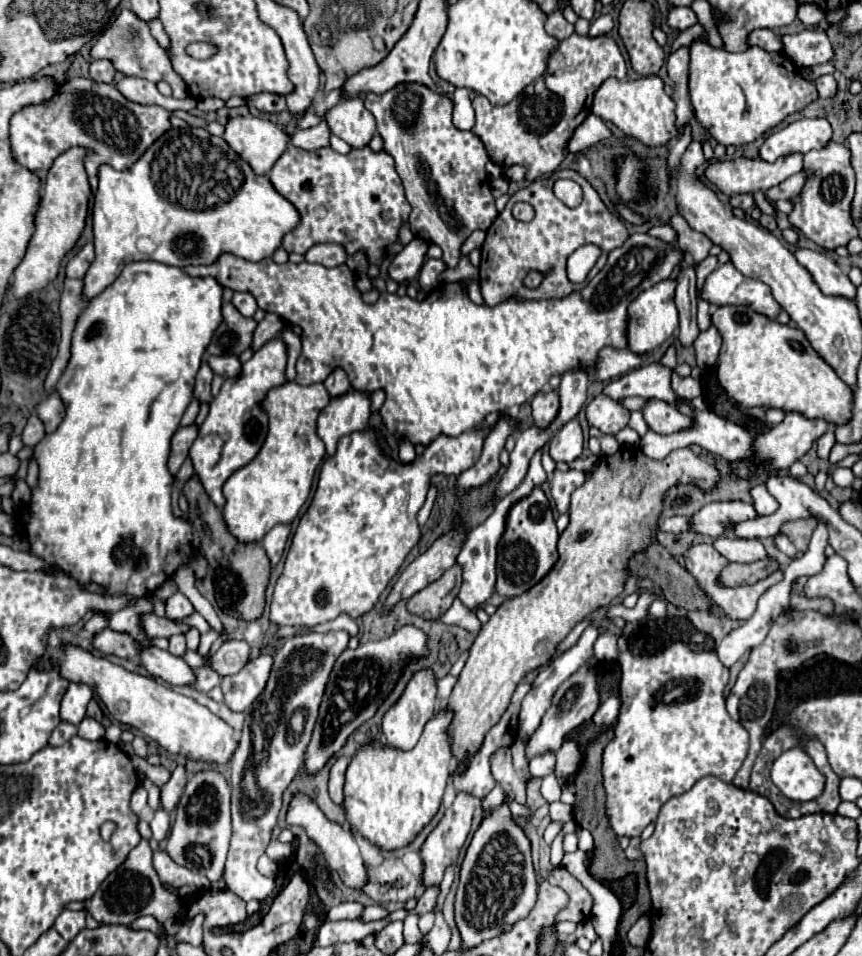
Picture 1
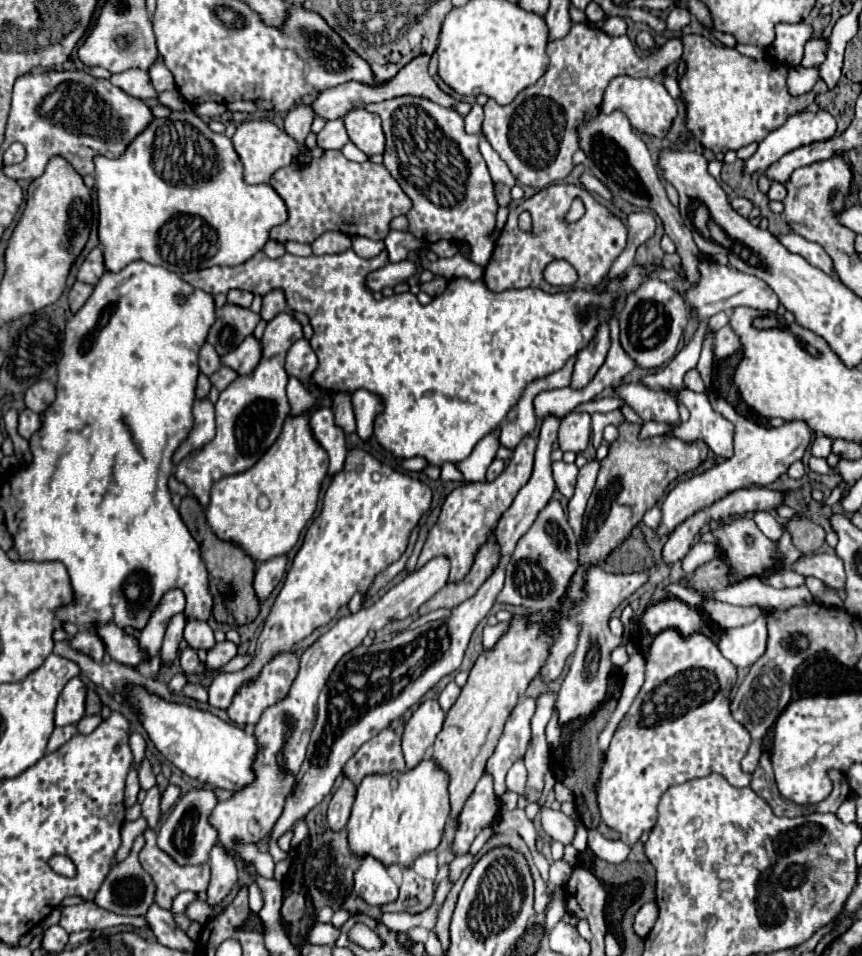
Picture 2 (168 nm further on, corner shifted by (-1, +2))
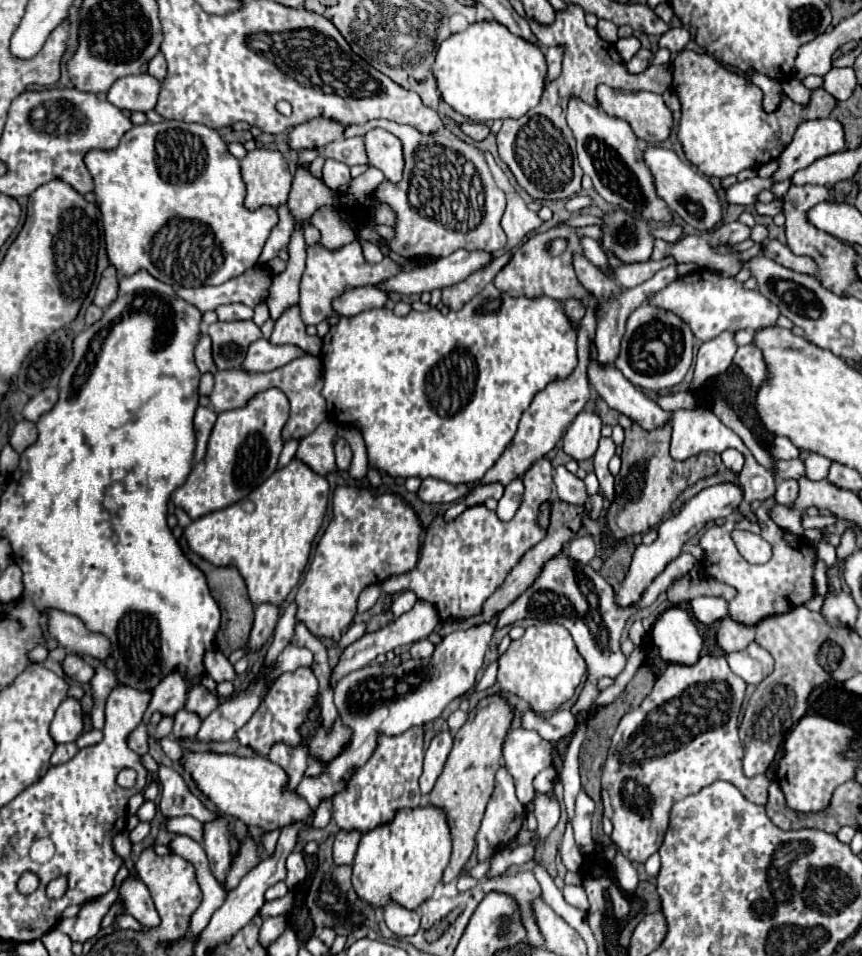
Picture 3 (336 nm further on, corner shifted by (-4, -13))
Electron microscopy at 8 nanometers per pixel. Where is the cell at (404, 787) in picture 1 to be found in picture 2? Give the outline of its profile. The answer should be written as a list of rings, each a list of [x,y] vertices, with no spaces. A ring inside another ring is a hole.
[[[424,758],[406,772],[364,776],[356,788],[352,814],[346,824],[350,850],[358,856],[370,854],[382,864],[412,866],[420,854],[440,844],[450,814],[448,784],[446,770],[434,758]]]

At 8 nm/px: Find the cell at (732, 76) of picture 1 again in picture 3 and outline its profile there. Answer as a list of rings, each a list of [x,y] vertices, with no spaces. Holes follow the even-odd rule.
[[[681,51],[673,59],[673,67],[673,91],[681,103],[677,139],[685,157],[705,177],[723,179],[727,175],[737,175],[743,169],[759,169],[777,159],[803,121],[829,117],[837,103],[825,89],[817,89],[811,93],[807,105],[793,103],[785,97],[779,111],[765,113],[761,107],[761,89],[747,77],[725,69],[711,55]]]

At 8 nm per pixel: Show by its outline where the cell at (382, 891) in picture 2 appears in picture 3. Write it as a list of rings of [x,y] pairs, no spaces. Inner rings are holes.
[[[389,903],[389,905],[383,909],[383,917],[385,917],[387,927],[389,927],[395,935],[399,935],[399,937],[415,935],[415,933],[419,931],[419,925],[421,925],[419,913],[407,911],[407,909],[399,907],[397,903]]]

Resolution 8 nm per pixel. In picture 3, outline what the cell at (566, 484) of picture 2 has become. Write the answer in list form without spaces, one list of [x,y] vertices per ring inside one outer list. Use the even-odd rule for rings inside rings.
[[[563,465],[555,467],[553,481],[555,481],[555,493],[561,501],[571,503],[571,505],[583,505],[585,503],[585,499],[587,499],[585,483],[579,477],[575,477],[573,473],[569,473]]]

